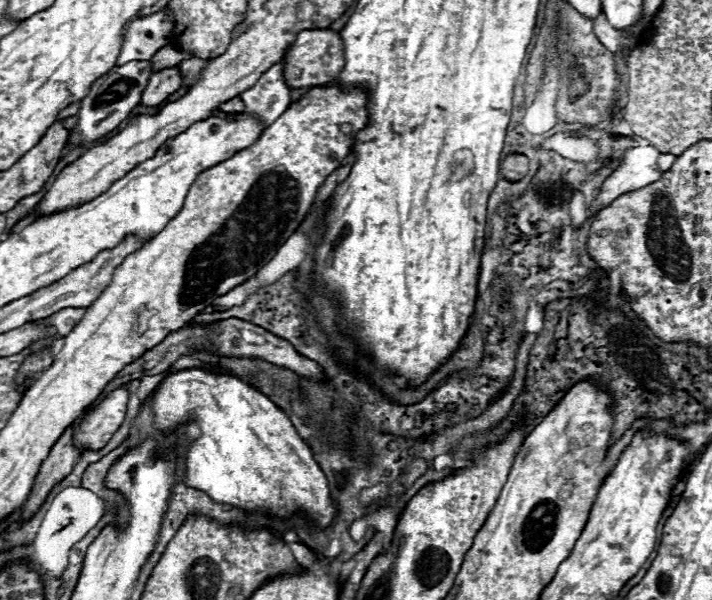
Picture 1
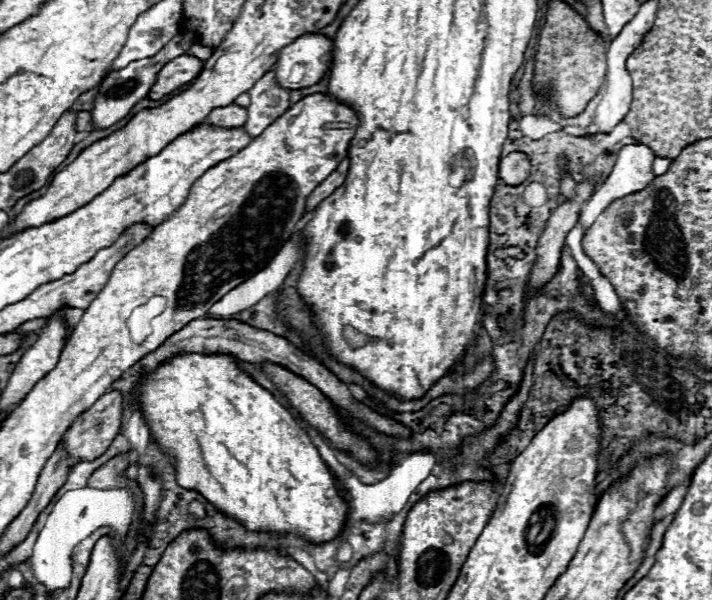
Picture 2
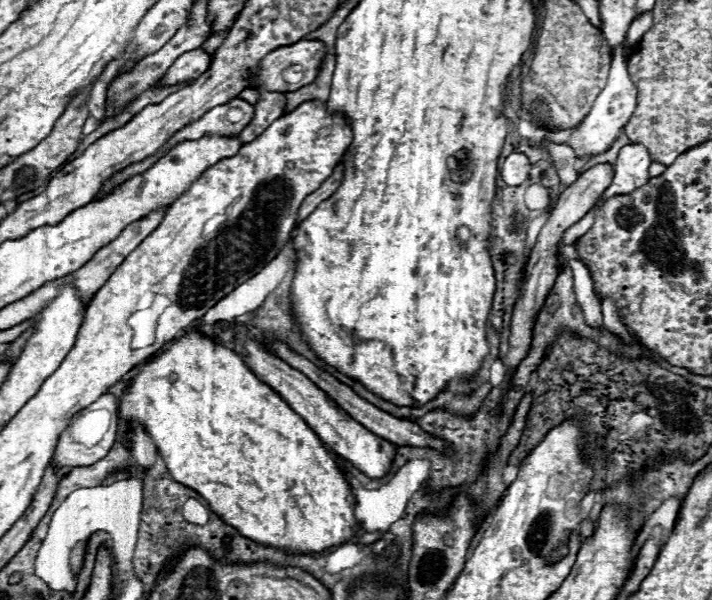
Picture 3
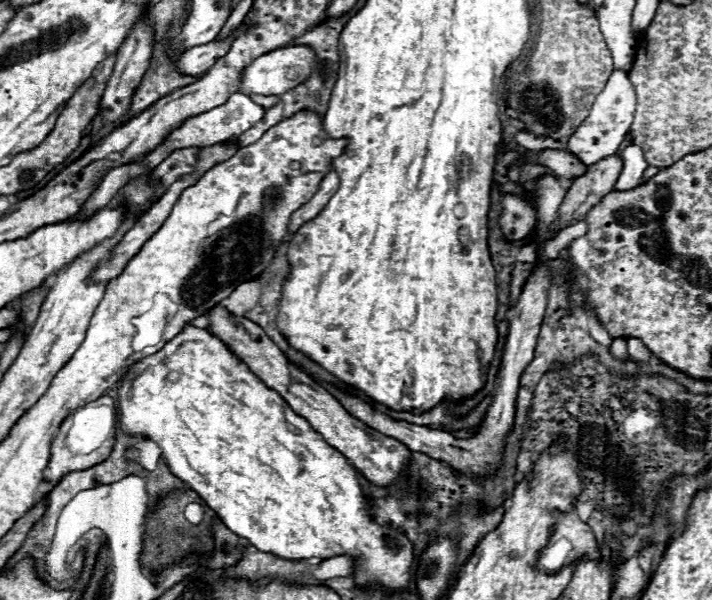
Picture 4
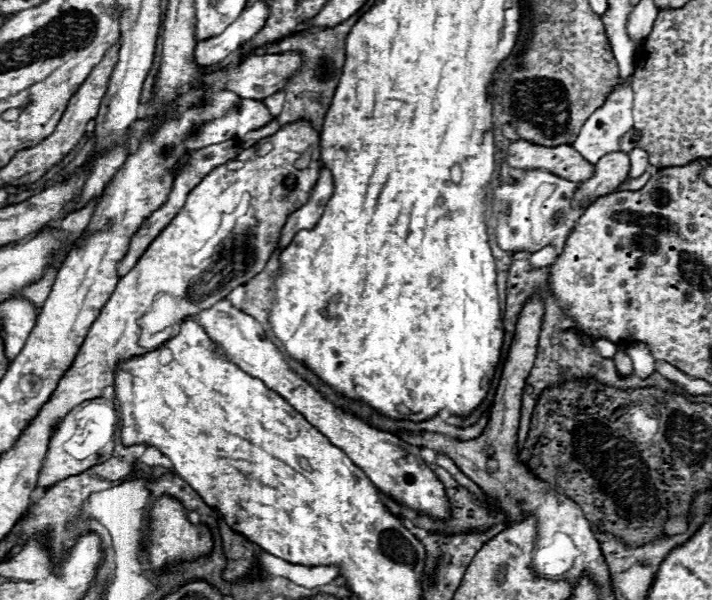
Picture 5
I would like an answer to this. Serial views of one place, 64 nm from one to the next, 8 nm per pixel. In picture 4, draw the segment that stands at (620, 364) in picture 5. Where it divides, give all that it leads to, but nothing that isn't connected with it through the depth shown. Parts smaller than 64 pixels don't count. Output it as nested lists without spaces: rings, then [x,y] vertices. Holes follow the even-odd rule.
[[[614,338],[610,352],[612,352],[612,356],[614,356],[616,360],[626,362],[626,360],[628,360],[628,356],[626,356],[626,340],[624,340],[624,338]]]

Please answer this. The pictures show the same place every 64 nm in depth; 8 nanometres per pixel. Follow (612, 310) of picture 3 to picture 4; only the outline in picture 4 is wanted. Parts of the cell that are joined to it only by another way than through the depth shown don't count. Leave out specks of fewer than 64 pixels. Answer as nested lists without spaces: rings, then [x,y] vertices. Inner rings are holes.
[[[626,338],[628,356],[634,360],[634,362],[640,362],[640,364],[646,364],[652,356],[652,352],[638,340],[638,338]]]

